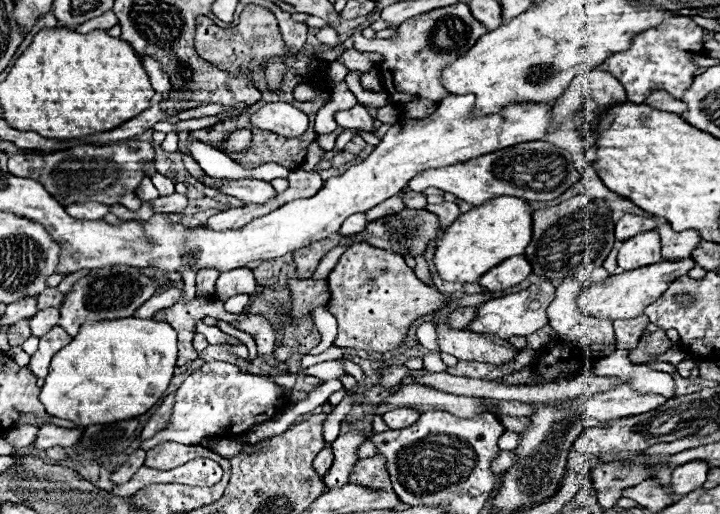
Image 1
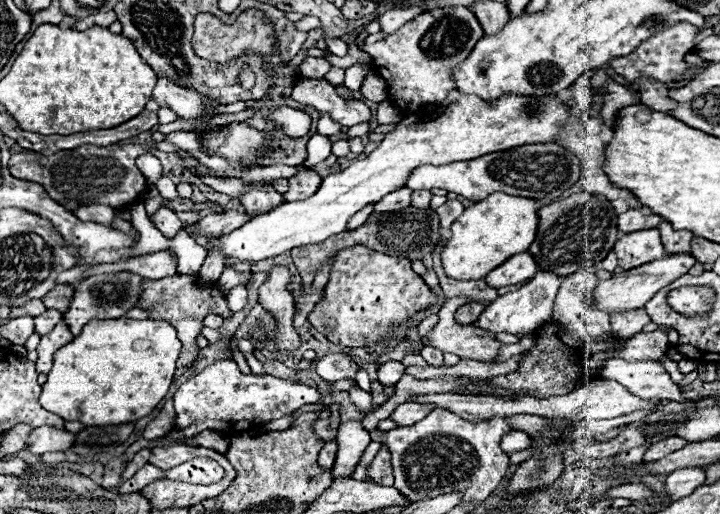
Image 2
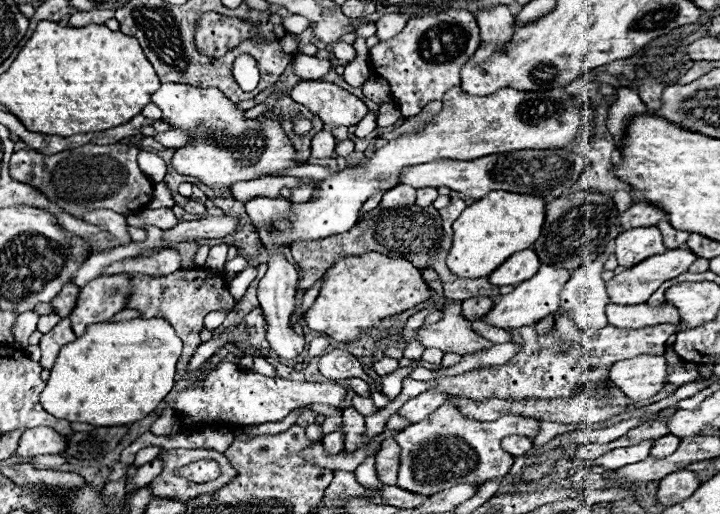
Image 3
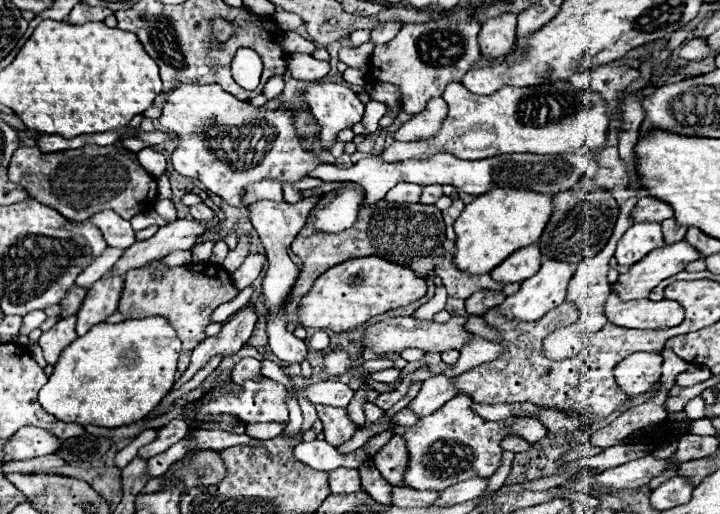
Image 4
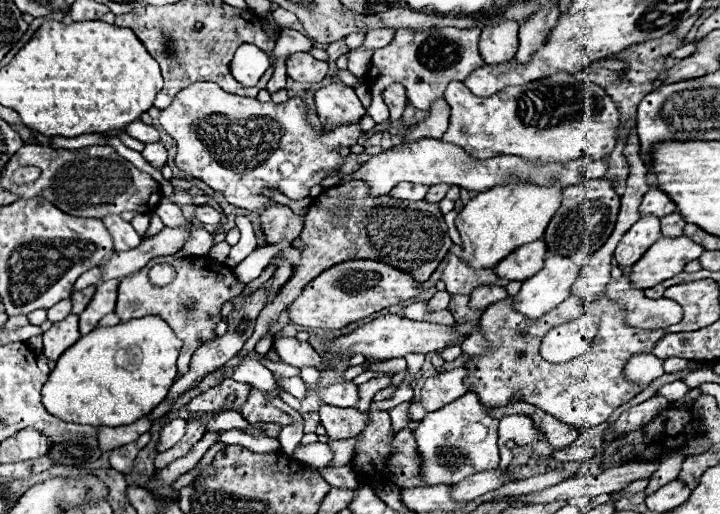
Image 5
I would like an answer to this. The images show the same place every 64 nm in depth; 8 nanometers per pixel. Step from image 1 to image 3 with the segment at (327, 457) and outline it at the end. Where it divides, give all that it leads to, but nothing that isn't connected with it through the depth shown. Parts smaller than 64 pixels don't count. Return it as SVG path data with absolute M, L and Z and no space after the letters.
M340 424L336 430L332 430L330 434L326 434L326 436L322 438L322 442L324 442L324 448L326 448L328 454L338 454L338 452L342 452L342 448L344 448L342 424Z

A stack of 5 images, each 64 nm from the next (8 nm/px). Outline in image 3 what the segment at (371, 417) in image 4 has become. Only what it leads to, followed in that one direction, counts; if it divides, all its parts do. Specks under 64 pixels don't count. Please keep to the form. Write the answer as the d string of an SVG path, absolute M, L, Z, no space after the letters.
M354 396L352 398L352 404L354 404L354 408L360 412L360 414L364 414L364 416L372 416L374 412L378 412L378 408L374 406L374 402L372 402L372 398L362 398L362 396Z

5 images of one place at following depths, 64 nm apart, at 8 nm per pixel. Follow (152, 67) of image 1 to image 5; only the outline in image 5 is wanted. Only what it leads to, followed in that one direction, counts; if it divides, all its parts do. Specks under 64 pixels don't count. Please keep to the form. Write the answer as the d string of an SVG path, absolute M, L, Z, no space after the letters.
M194 82L182 88L172 100L172 104L162 110L158 120L178 144L178 154L174 158L178 168L182 168L194 178L200 178L212 190L224 194L230 204L254 212L276 204L272 198L266 198L262 194L264 188L276 188L290 200L306 198L312 186L322 184L328 174L340 172L342 164L346 162L346 156L340 154L340 148L350 148L362 138L372 136L372 132L364 132L360 128L360 122L340 124L332 130L316 128L308 118L308 106L302 98L290 98L280 104L258 102L256 98L228 94L214 82Z

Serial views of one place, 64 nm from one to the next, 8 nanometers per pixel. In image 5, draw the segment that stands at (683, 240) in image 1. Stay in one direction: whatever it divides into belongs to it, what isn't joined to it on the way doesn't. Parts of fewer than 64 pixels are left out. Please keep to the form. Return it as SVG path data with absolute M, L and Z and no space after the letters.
M672 212L672 214L666 214L660 218L660 224L662 224L662 234L664 236L680 236L682 230L684 230L684 218L680 216L680 212Z

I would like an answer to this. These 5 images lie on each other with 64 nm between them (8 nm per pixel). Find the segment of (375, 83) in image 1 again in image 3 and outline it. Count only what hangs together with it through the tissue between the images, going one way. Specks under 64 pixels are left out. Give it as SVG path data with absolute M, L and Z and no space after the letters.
M370 78L364 86L362 86L362 92L368 100L376 102L376 104L384 104L384 102L392 102L392 96L390 96L390 86L386 80L382 78Z

